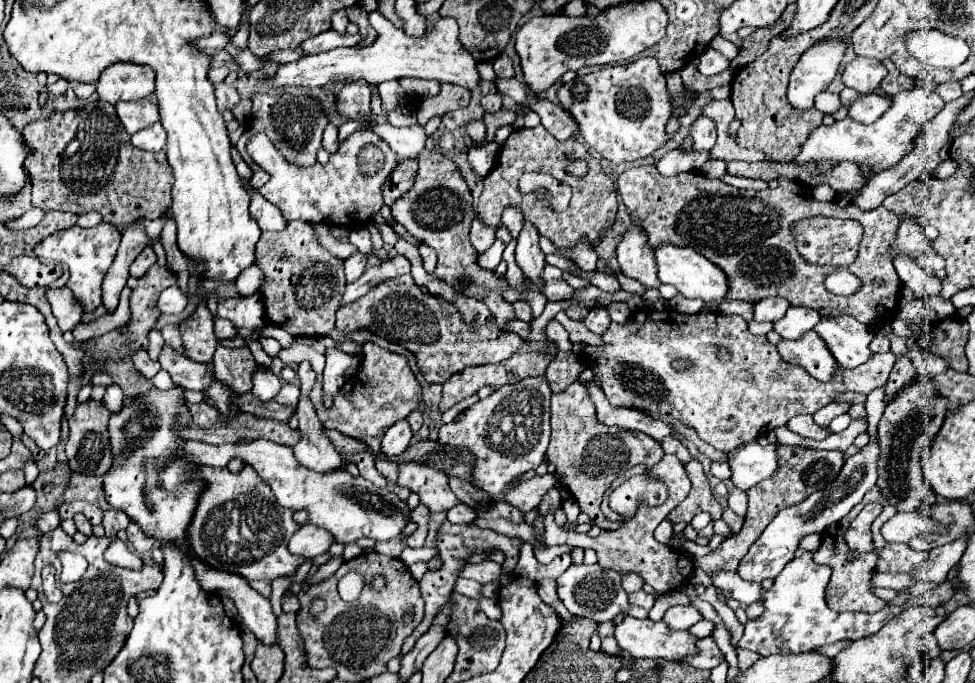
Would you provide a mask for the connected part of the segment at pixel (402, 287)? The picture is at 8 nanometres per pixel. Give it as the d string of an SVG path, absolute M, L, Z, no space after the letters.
M410 274L386 280L374 286L366 296L336 312L336 328L342 334L368 330L390 342L404 346L416 356L416 364L426 382L442 384L448 376L462 372L468 366L498 364L512 356L522 346L522 338L502 332L494 320L486 326L470 326L452 302L422 294Z

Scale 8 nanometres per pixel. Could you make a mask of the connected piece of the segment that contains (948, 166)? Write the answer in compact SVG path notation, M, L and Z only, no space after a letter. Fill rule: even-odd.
M948 158L946 162L942 162L940 166L938 166L938 172L936 172L936 176L940 178L940 180L946 180L946 178L950 178L954 172L956 172L956 162L952 160L952 158Z

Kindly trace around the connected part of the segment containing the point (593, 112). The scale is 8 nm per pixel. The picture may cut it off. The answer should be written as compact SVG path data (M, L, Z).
M638 58L628 64L608 66L600 72L562 84L560 100L562 108L572 112L578 120L584 140L612 164L652 156L654 150L670 140L666 134L668 120L672 116L680 118L692 104L690 100L684 106L674 106L672 96L666 90L664 74L658 70L654 58Z

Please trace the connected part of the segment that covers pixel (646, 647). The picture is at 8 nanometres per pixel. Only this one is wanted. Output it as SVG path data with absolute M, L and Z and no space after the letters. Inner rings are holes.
M624 618L622 624L616 626L616 640L620 644L620 648L630 654L632 658L636 660L646 660L646 658L652 658L652 660L672 660L672 662L682 662L684 658L688 656L694 656L698 652L696 648L696 642L698 638L694 634L690 634L688 630L672 630L668 628L662 620L660 622L652 622L652 620L638 620L638 618Z

